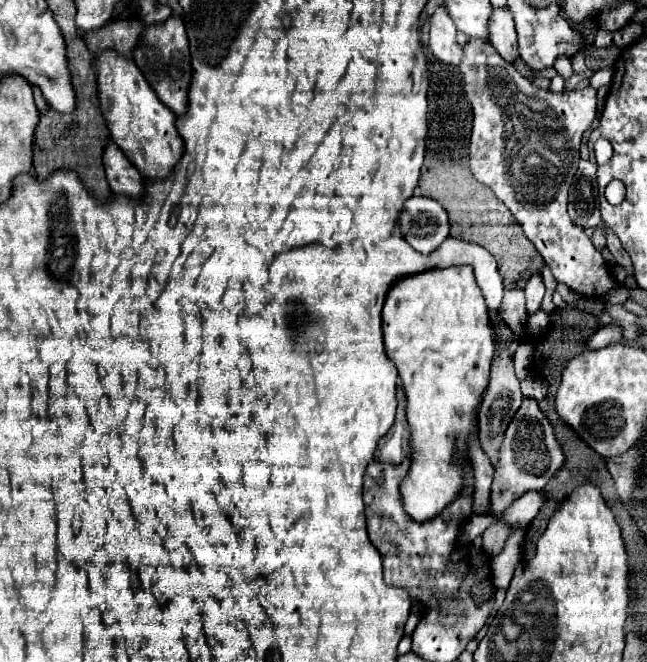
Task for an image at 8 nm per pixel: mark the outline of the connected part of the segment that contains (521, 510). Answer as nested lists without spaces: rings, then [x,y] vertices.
[[[545,490],[527,492],[525,496],[517,498],[513,506],[509,506],[509,508],[505,510],[505,520],[509,520],[509,524],[513,522],[513,528],[523,530],[523,526],[529,524],[529,522],[537,516],[537,512],[539,512],[539,508],[543,506],[545,498],[547,498]]]

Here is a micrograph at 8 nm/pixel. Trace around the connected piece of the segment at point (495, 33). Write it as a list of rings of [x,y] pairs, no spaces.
[[[493,8],[493,16],[489,16],[489,42],[507,62],[517,58],[517,34],[507,8]]]

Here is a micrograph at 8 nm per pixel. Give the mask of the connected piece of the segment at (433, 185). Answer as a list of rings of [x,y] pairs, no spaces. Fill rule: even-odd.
[[[429,58],[429,130],[427,130],[427,154],[425,164],[421,168],[419,190],[425,196],[435,198],[445,212],[449,214],[451,236],[475,242],[497,258],[499,274],[505,288],[512,288],[517,280],[527,278],[533,272],[539,272],[543,266],[543,258],[523,234],[521,224],[513,220],[513,214],[493,196],[491,188],[473,188],[477,182],[465,160],[465,146],[469,146],[471,136],[471,104],[463,90],[463,76],[459,68],[451,64],[441,64],[437,58]]]

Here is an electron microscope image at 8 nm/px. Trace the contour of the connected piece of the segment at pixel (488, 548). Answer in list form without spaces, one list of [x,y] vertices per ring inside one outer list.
[[[501,522],[489,526],[485,532],[483,532],[483,550],[489,554],[489,556],[497,556],[507,540],[507,534],[509,534],[509,528]]]

